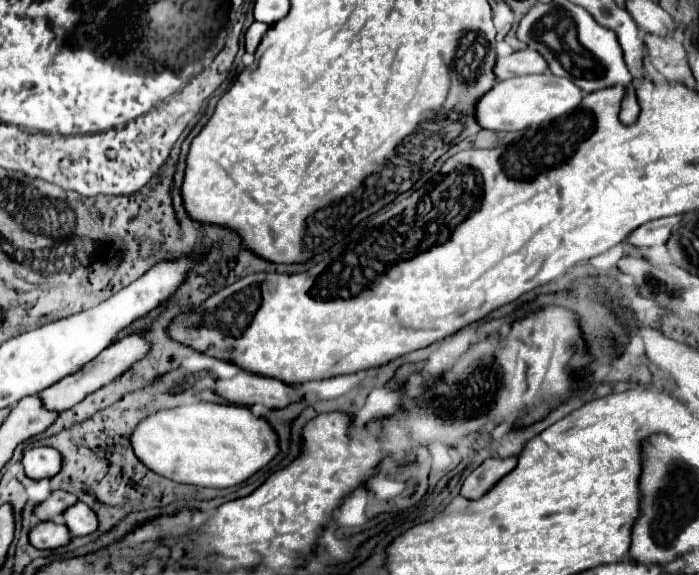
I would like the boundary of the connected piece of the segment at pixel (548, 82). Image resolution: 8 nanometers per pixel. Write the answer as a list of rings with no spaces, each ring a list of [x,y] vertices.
[[[526,75],[496,83],[480,101],[476,101],[476,121],[488,131],[522,131],[576,109],[584,93],[566,77],[556,75]]]

